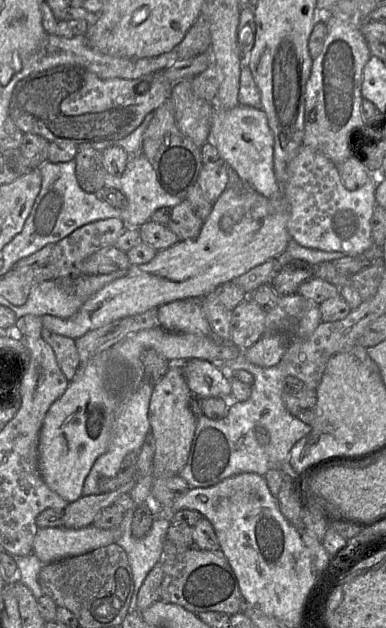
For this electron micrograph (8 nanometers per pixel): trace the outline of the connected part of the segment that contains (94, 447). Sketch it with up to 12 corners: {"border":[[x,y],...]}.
{"border":[[156,326],[79,366],[38,444],[47,486],[73,503],[112,439],[142,351],[222,364],[241,351]]}

